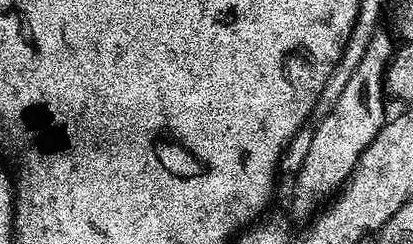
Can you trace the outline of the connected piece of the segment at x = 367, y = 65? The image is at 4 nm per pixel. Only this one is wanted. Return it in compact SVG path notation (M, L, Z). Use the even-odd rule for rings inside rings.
M384 29L374 31L367 51L363 53L363 59L356 66L355 73L351 73L351 81L347 81L339 101L335 101L335 109L331 109L327 117L319 120L316 124L318 127L312 128L311 149L307 149L307 157L295 173L297 179L297 184L293 187L295 214L312 216L318 210L317 203L324 204L330 197L336 196L353 174L353 170L357 168L359 157L367 149L367 145L375 141L375 137L385 126L387 122L385 70L389 68L389 60L393 58L395 50L394 36L390 35Z

